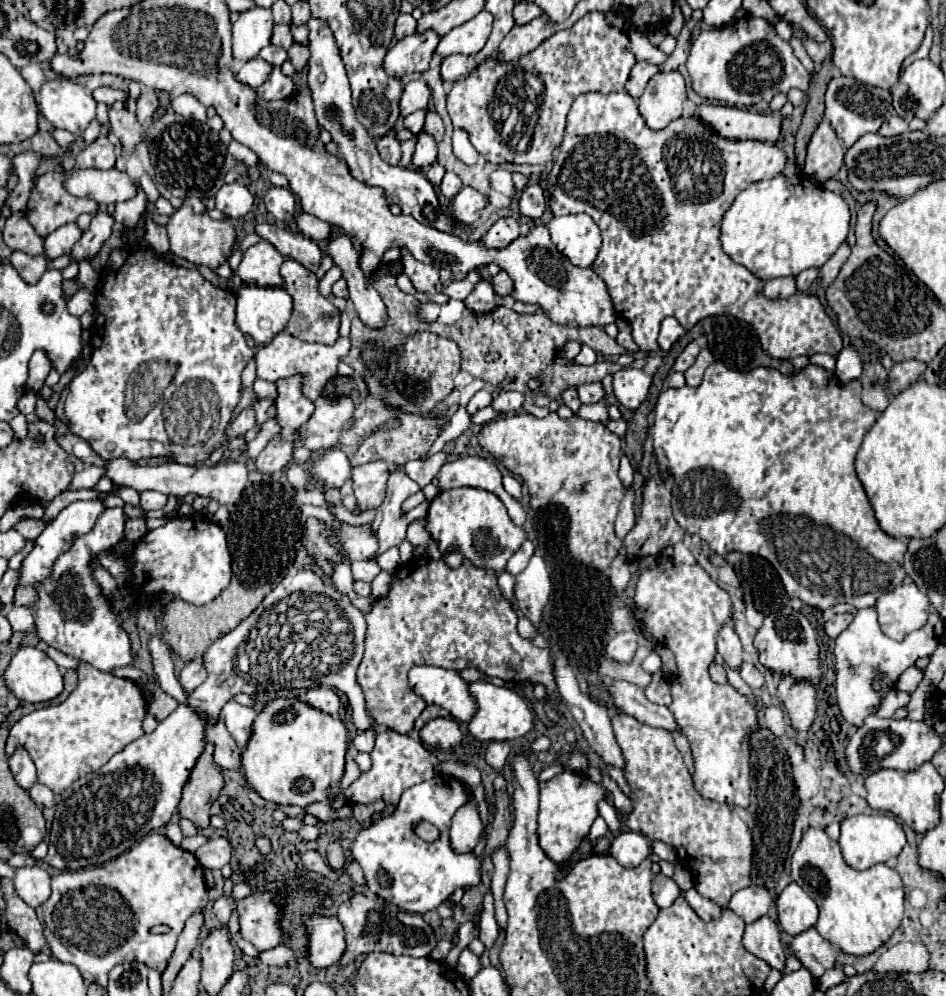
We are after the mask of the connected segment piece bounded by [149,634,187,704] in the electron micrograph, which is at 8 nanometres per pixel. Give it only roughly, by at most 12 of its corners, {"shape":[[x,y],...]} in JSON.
{"shape":[[159,634],[151,636],[149,652],[159,686],[179,704],[187,692],[173,672],[171,650]]}

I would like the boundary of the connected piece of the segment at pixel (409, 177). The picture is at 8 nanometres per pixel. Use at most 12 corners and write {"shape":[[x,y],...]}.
{"shape":[[311,18],[309,88],[351,176],[451,232],[433,184],[391,166],[351,104],[331,28]]}

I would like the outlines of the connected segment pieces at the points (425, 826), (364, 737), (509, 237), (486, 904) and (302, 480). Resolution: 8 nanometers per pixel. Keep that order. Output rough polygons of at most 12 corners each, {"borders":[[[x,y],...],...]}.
{"borders":[[[421,822],[415,832],[425,842],[439,840],[439,830]],[[359,732],[353,744],[359,752],[371,752],[375,732]],[[499,218],[483,238],[487,248],[505,248],[519,236],[519,222]],[[485,894],[479,940],[489,950],[499,934],[493,896]],[[291,466],[287,478],[293,486],[305,488],[309,474],[301,466]]]}

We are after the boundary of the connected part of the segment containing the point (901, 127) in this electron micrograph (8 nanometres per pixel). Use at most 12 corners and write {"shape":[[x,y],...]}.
{"shape":[[891,116],[879,128],[881,136],[897,136],[907,130],[907,122]]}

